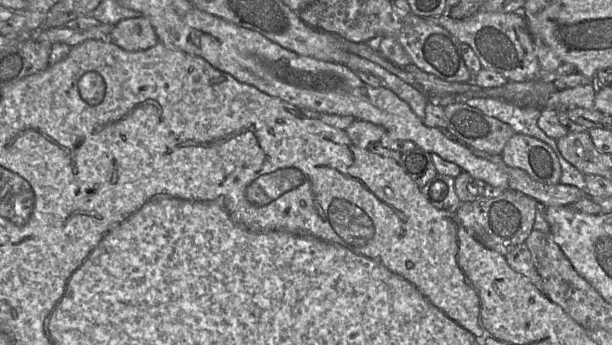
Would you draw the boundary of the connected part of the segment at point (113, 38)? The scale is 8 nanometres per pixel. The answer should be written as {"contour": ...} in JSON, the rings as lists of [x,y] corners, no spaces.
{"contour":[[[144,16],[119,21],[107,39],[129,52],[144,51],[158,43],[151,22]]]}

